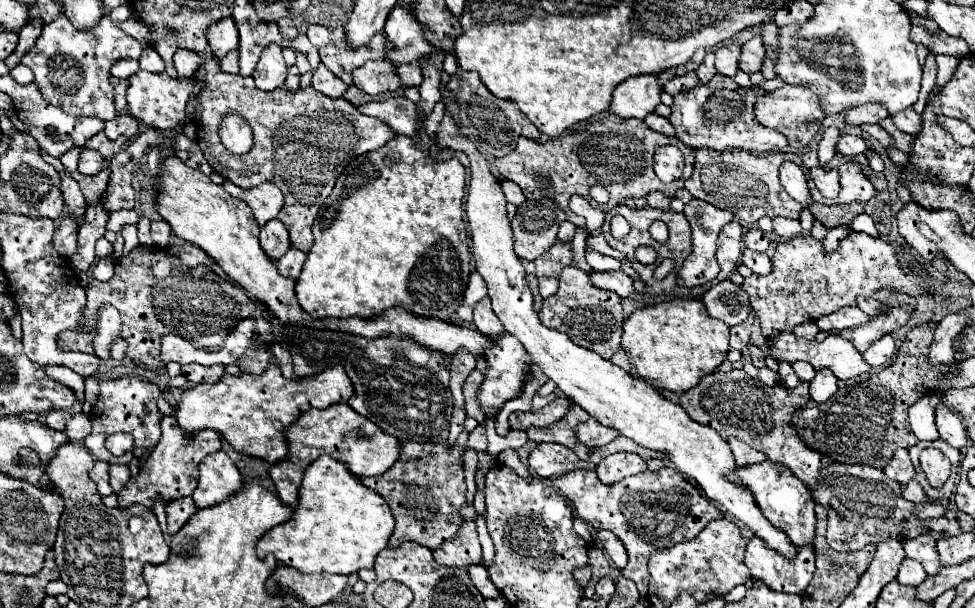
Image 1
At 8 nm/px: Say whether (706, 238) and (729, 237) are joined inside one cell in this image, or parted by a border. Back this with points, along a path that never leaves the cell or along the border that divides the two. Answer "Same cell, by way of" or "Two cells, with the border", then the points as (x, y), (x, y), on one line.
Two cells, with the border (714, 281), (714, 278), (718, 276), (720, 271), (717, 261), (718, 236), (726, 224), (736, 220)

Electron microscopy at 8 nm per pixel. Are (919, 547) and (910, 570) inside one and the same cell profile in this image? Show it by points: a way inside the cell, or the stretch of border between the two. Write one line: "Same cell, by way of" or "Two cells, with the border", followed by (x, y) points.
Two cells, with the border (907, 557), (911, 558), (912, 560), (916, 560), (916, 562), (919, 562), (924, 567), (926, 574), (929, 575)

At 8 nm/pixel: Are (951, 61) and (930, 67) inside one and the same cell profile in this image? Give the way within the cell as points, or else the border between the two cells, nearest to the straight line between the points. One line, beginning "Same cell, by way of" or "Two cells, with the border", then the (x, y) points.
Two cells, with the border (929, 101), (928, 96), (930, 95), (930, 92), (934, 89), (937, 78), (937, 55)

